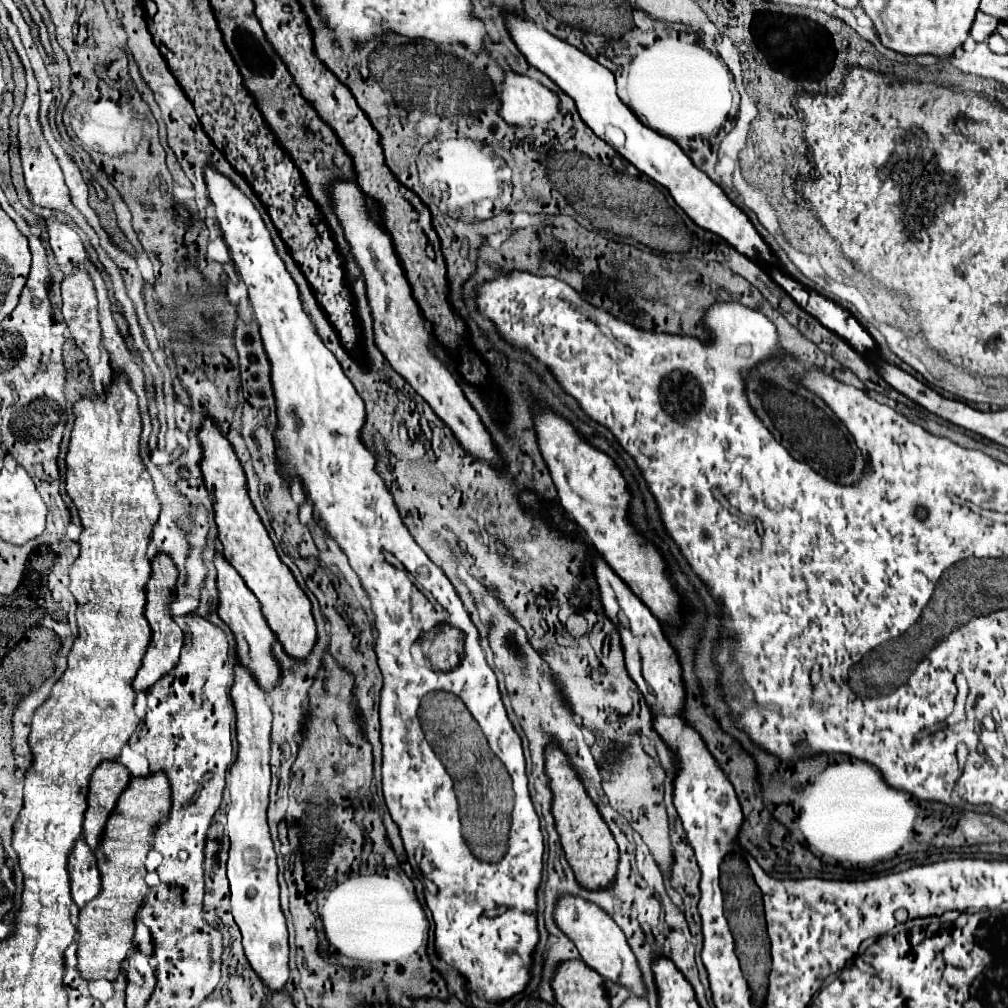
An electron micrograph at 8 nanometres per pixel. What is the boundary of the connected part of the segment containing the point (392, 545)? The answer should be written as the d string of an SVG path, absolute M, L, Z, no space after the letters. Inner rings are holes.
M212 162L204 166L204 182L208 198L216 208L222 238L248 288L264 350L272 364L280 424L274 434L278 470L286 478L292 474L306 486L308 500L328 524L326 534L330 534L348 556L352 570L370 596L374 614L384 616L384 620L376 620L376 656L383 676L379 704L380 738L384 746L382 786L388 812L400 828L408 858L414 856L418 844L424 844L420 870L424 878L436 886L436 894L432 888L426 888L426 904L436 926L436 954L448 966L456 968L466 978L468 986L486 1002L506 1002L524 992L530 984L532 954L540 942L538 888L542 882L544 836L528 792L522 740L508 720L498 680L486 662L480 634L460 596L442 568L438 568L414 542L386 482L376 472L376 456L366 448L360 432L366 424L364 402L342 372L334 354L324 346L312 320L304 314L298 286L278 256L260 212ZM382 550L394 554L404 570L386 562ZM408 574L418 578L418 584L436 598L442 612L434 610L432 602L410 582ZM441 623L460 628L466 636L466 656L462 664L450 672L434 672L423 654L418 653L422 651L420 645L412 645L422 644L423 633L429 633ZM438 688L454 692L466 708L470 708L472 716L482 722L482 732L492 752L506 764L512 776L515 802L510 848L498 864L480 864L462 840L454 784L420 732L422 728L416 716L418 700L422 700L426 692Z

